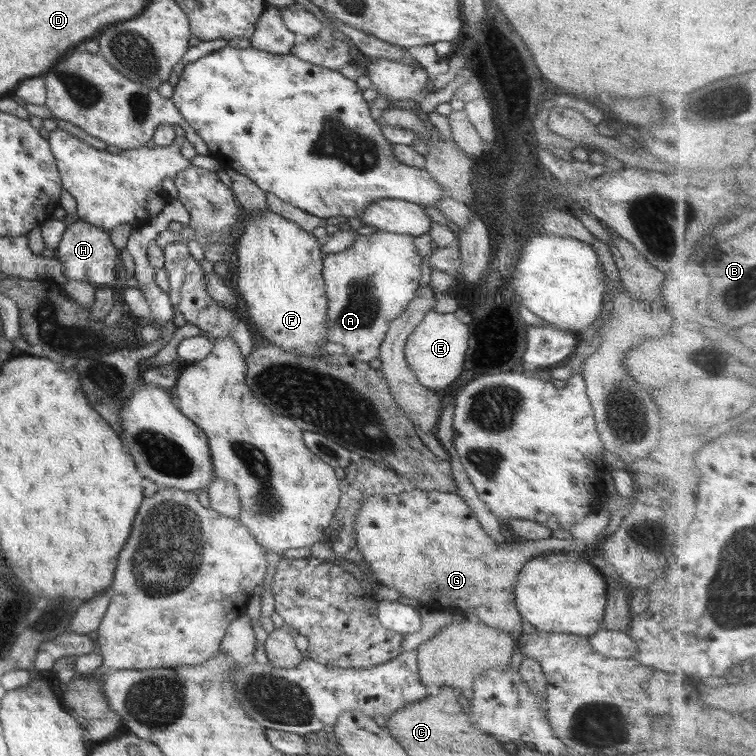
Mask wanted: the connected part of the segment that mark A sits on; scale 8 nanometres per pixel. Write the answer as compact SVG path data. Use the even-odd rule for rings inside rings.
M375 231L368 236L358 236L344 252L323 256L323 279L329 300L327 322L328 342L342 344L347 355L364 362L370 362L379 356L379 346L385 339L391 320L402 314L408 303L415 297L420 286L420 266L423 258L416 252L415 236Z

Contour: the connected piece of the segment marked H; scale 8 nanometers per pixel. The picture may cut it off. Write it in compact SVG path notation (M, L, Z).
M78 219L74 224L66 227L55 255L55 259L63 264L63 273L66 277L88 281L96 288L116 284L117 277L114 268L119 259L116 246L110 241L109 231Z

